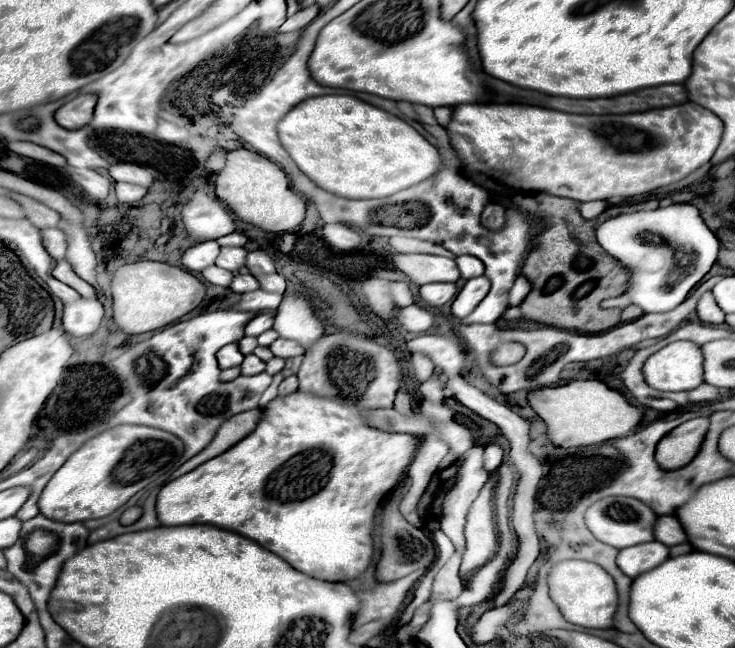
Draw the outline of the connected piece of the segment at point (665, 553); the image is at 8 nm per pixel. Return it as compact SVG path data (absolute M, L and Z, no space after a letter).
M653 540L653 542L619 550L617 566L621 568L623 574L633 578L633 576L639 576L641 572L647 572L649 568L655 568L657 564L661 564L661 560L667 560L667 558L669 558L669 548Z

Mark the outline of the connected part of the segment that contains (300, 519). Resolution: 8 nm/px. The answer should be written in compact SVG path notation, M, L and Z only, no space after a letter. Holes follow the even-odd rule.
M295 392L281 400L271 400L263 410L257 428L237 442L227 452L207 460L195 470L167 482L157 496L157 516L163 526L181 524L213 524L255 540L269 552L281 556L299 572L329 580L345 582L357 578L373 556L373 514L379 502L403 478L419 440L411 434L389 434L367 426L361 418L361 408L345 408L337 400L319 396L303 396ZM299 454L299 492L297 498L281 498L271 492L271 478L281 466Z

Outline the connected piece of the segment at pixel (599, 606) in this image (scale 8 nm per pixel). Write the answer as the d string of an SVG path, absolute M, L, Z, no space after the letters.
M563 560L557 562L549 576L547 576L547 586L549 586L549 596L561 610L567 622L583 626L583 628L611 628L613 626L613 614L617 610L617 590L613 588L613 578L597 564L585 562L585 560Z

